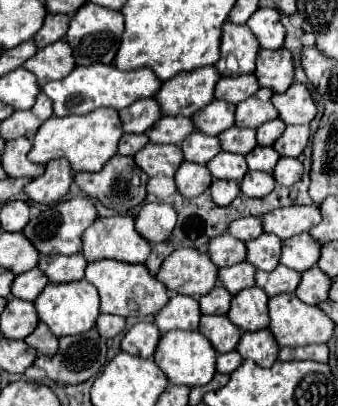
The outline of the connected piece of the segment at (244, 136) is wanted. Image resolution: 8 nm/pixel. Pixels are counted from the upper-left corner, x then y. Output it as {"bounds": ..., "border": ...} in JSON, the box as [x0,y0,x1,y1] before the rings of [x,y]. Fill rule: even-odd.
{"bounds":[219,127,257,155],"border":[[[231,127],[231,129],[223,131],[219,135],[219,141],[221,141],[223,151],[241,153],[241,155],[247,155],[247,151],[251,151],[257,145],[255,131],[253,129],[239,129],[239,127]]]}

